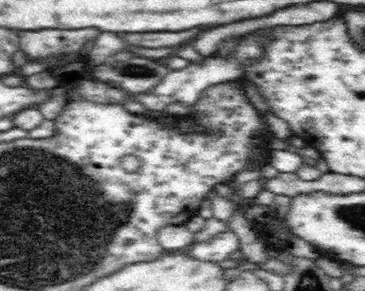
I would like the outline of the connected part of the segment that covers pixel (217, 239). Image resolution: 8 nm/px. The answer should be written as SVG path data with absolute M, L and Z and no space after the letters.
M228 229L218 233L215 237L211 237L207 241L193 242L190 246L179 252L197 261L212 261L213 263L217 263L218 261L227 259L229 253L235 249L240 249L237 235Z

